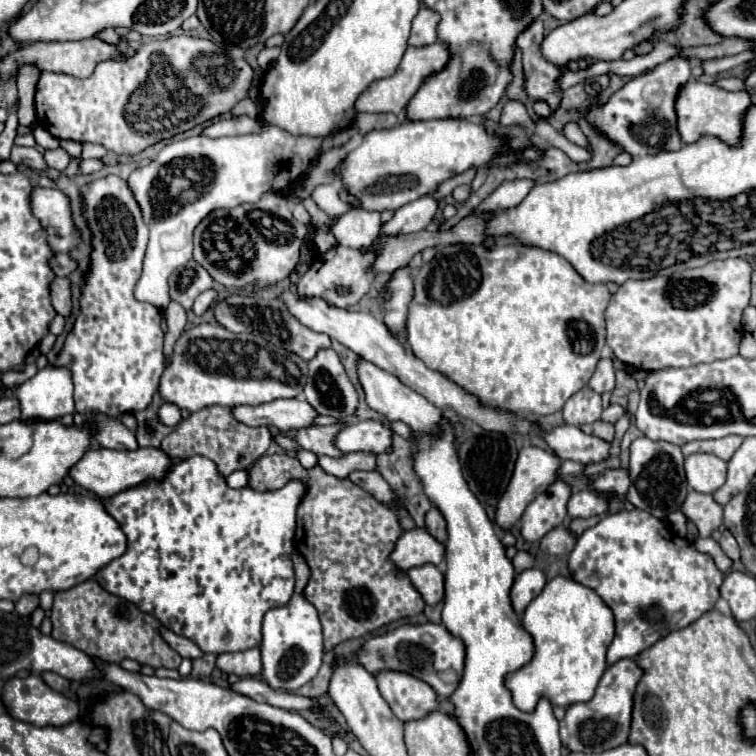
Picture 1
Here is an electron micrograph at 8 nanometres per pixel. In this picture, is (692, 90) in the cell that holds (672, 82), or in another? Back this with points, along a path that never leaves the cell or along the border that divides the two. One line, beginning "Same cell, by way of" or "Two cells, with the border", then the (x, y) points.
Two cells, with the border (684, 144), (679, 137), (677, 129), (674, 108), (675, 99), (679, 89), (694, 76)

